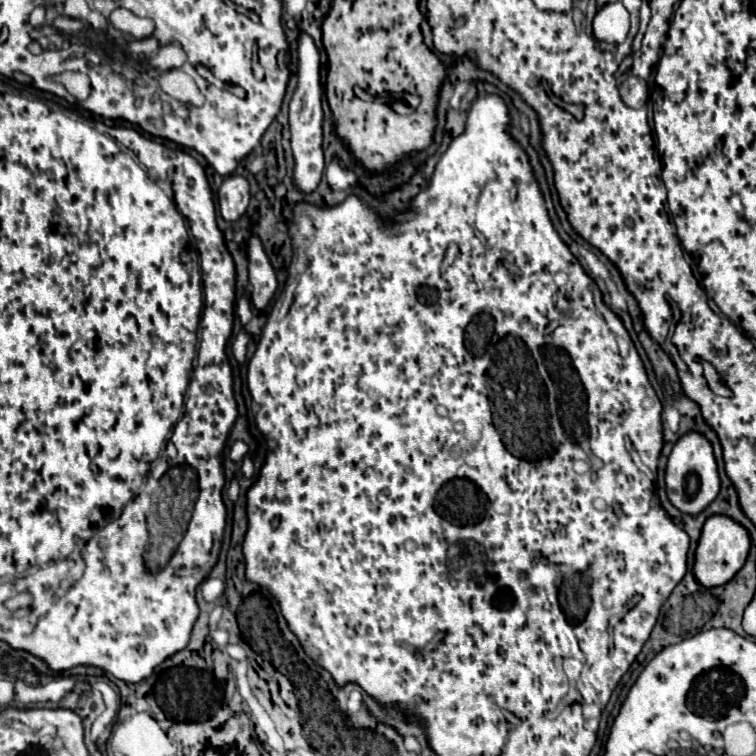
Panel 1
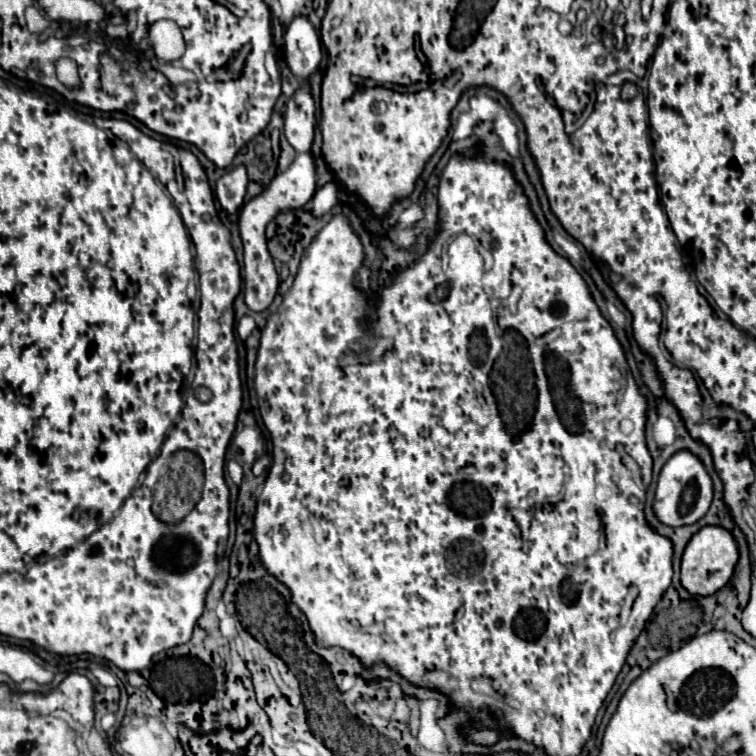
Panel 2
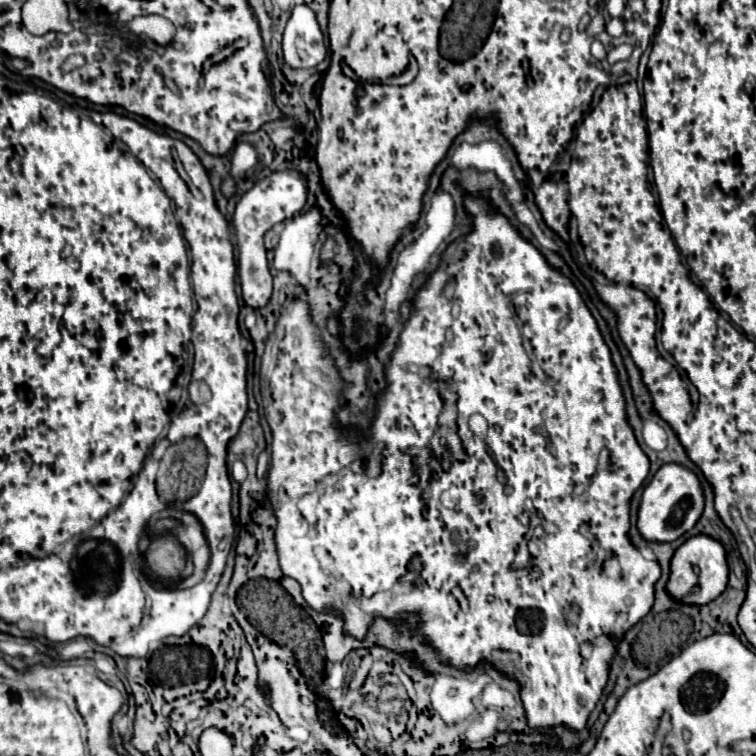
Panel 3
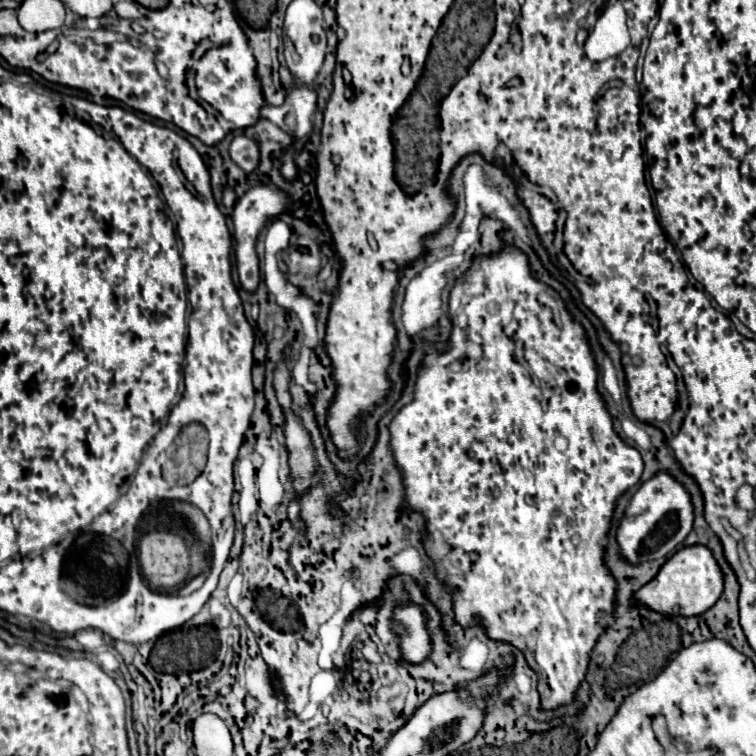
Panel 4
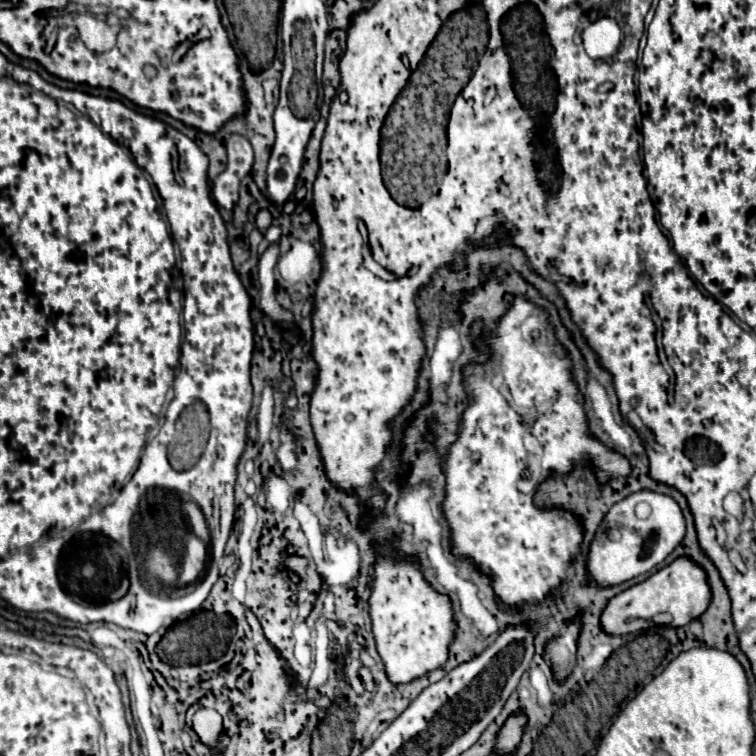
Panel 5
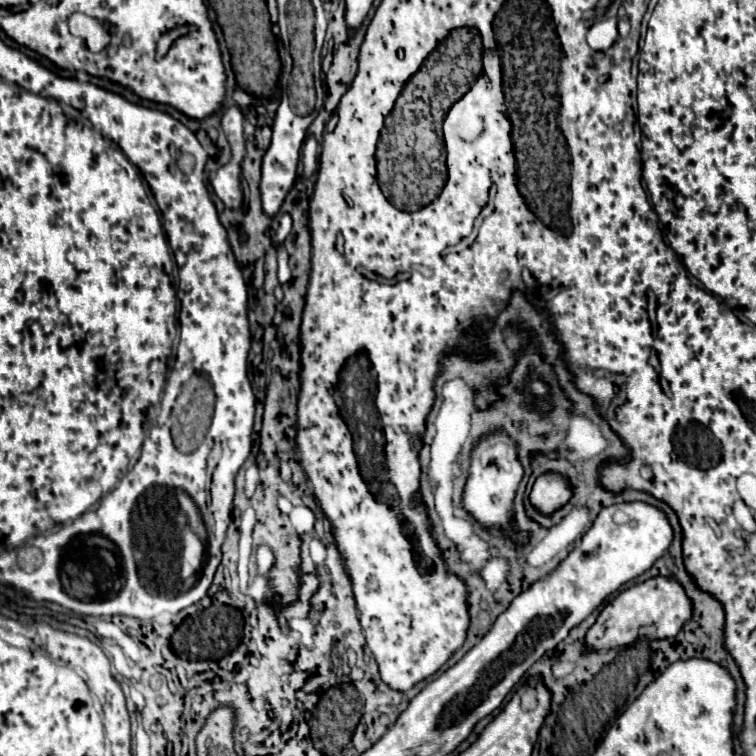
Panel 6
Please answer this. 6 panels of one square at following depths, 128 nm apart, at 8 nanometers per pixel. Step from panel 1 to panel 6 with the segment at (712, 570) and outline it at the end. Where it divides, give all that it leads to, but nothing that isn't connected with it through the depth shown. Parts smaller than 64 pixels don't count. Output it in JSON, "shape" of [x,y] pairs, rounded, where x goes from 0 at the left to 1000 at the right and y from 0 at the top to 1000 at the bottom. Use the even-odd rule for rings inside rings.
{"shape":[[[865,762],[854,770],[839,772],[823,780],[812,794],[807,794],[791,812],[791,820],[775,839],[775,852],[780,860],[791,857],[817,857],[844,847],[844,831],[854,825],[868,828],[865,844],[889,844],[899,831],[915,817],[915,794],[910,794],[907,780],[899,770],[886,762]]]}

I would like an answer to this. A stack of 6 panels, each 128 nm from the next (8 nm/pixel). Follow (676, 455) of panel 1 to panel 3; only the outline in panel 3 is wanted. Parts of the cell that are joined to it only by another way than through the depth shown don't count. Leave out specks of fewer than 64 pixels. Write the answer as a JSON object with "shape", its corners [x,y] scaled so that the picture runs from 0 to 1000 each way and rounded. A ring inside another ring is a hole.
{"shape":[[[878,614],[852,646],[847,675],[844,675],[844,701],[854,714],[889,717],[910,704],[931,675],[931,651],[926,632],[902,614]]]}

